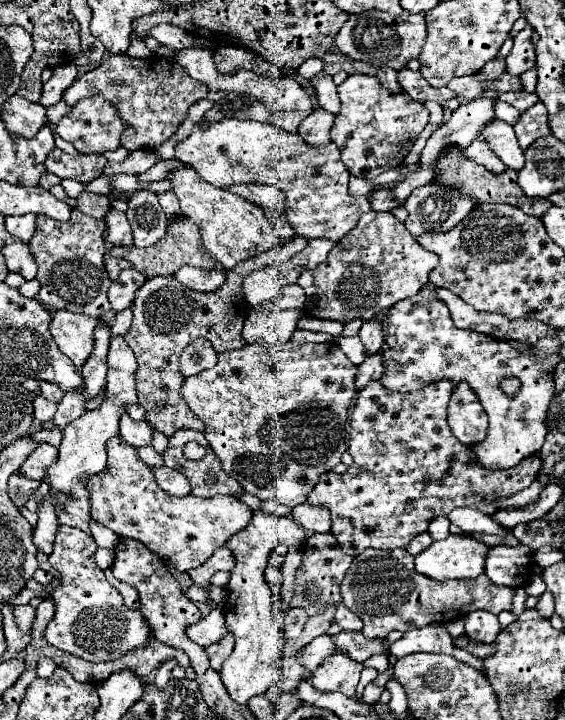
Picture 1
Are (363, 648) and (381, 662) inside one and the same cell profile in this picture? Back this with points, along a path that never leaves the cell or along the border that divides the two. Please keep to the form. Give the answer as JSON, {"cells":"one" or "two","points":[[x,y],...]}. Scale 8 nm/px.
{"cells":"two","points":[[362,663],[371,656],[389,653]]}

